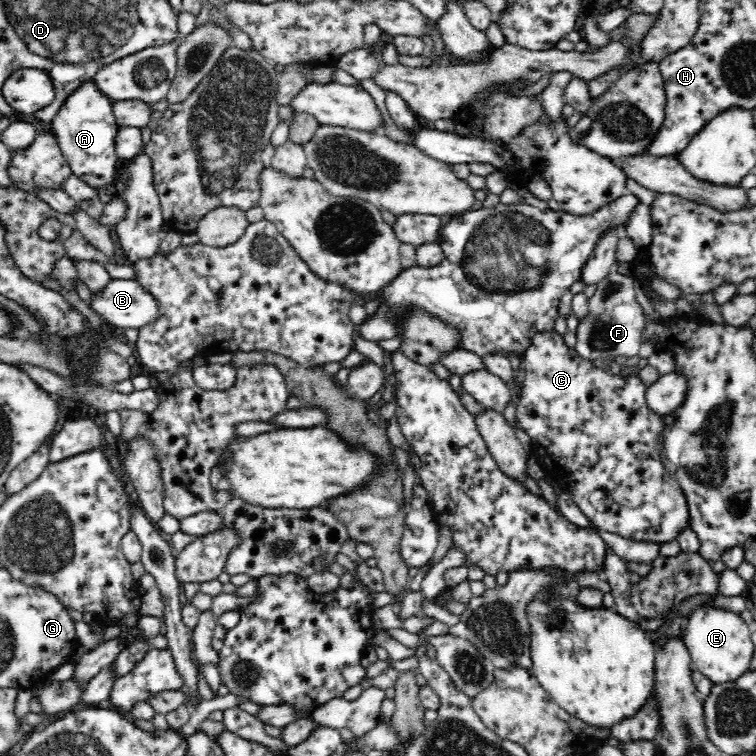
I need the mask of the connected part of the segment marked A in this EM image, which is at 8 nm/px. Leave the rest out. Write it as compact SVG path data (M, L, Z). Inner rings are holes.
M92 80L82 83L74 94L70 94L62 104L62 108L49 122L48 128L56 137L58 146L67 160L72 174L100 192L116 182L120 170L118 155L115 151L117 124L113 115L112 100L106 98Z

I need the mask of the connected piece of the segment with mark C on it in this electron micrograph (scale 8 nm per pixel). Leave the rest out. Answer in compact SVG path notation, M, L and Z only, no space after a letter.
M555 329L530 335L522 365L526 380L516 400L515 422L530 436L532 451L540 456L550 480L558 478L568 486L572 502L591 526L622 538L653 543L674 540L689 526L686 497L662 461L663 415L648 407L647 386L638 375L608 374L582 358Z

